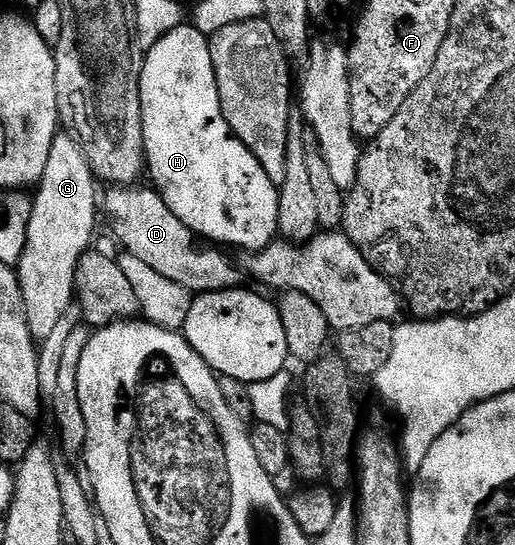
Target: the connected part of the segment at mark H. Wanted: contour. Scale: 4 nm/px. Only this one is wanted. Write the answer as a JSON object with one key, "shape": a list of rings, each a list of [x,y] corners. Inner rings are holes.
{"shape":[[[193,24],[181,25],[161,40],[157,40],[157,44],[153,44],[153,48],[146,51],[144,58],[147,59],[144,62],[142,59],[141,69],[138,71],[141,116],[143,117],[143,144],[149,151],[149,178],[151,174],[152,180],[155,181],[152,182],[154,189],[159,191],[165,204],[169,204],[169,208],[177,216],[177,220],[181,220],[181,224],[188,226],[200,239],[208,238],[211,241],[208,243],[218,244],[223,248],[227,248],[225,246],[240,246],[240,251],[254,252],[276,241],[279,232],[277,224],[279,188],[273,184],[273,180],[269,180],[269,176],[265,176],[265,168],[261,168],[261,164],[257,164],[257,156],[253,156],[253,152],[249,152],[249,148],[245,148],[245,144],[241,144],[241,140],[235,138],[235,133],[231,131],[221,112],[221,100],[217,92],[217,76],[213,72],[211,44],[208,35],[201,33]]]}

